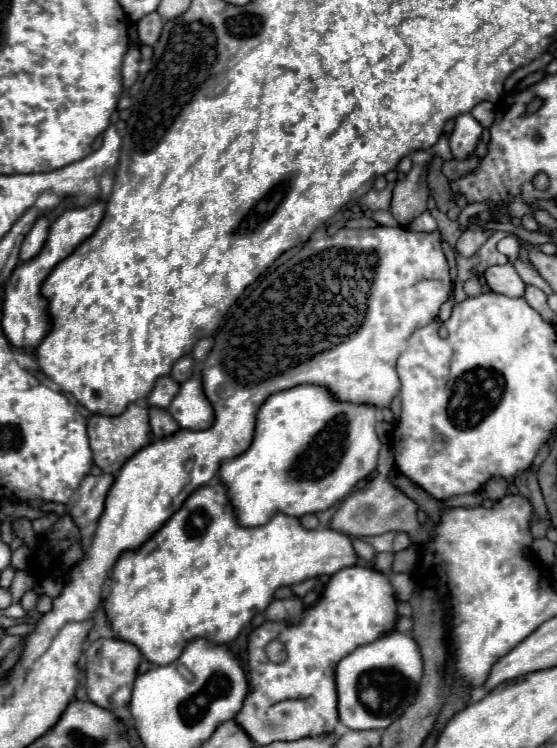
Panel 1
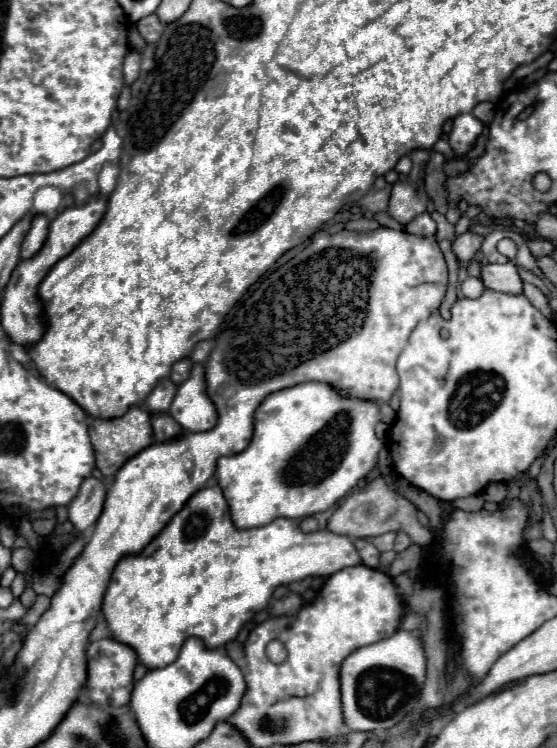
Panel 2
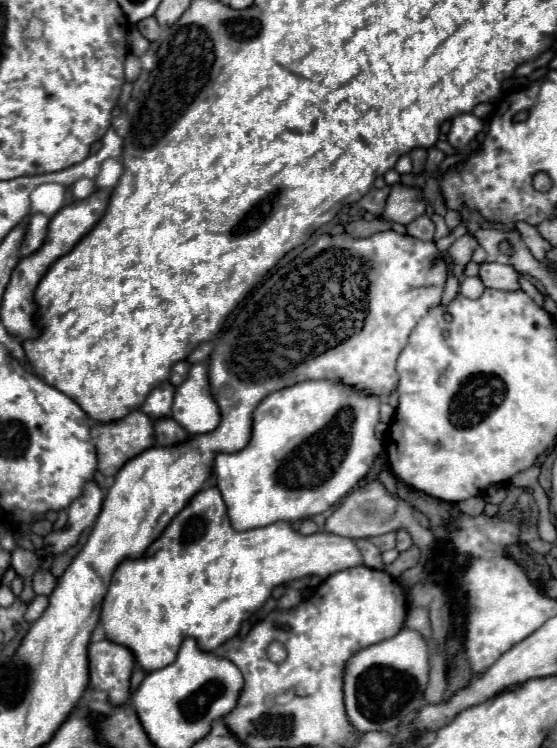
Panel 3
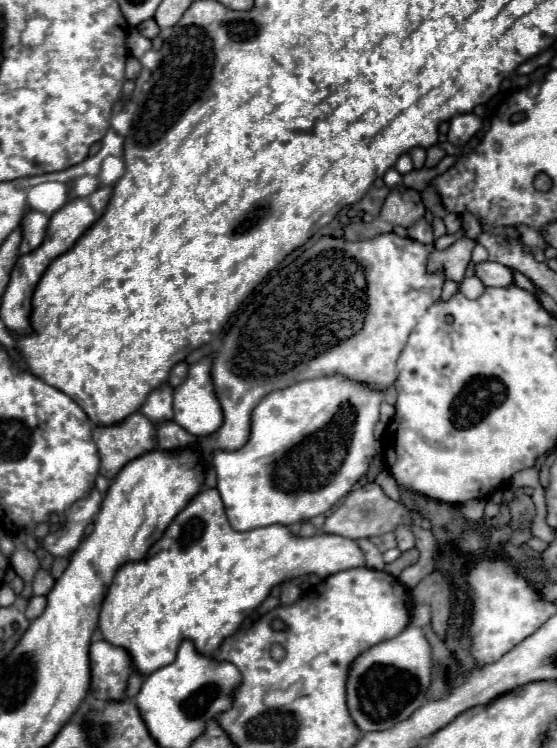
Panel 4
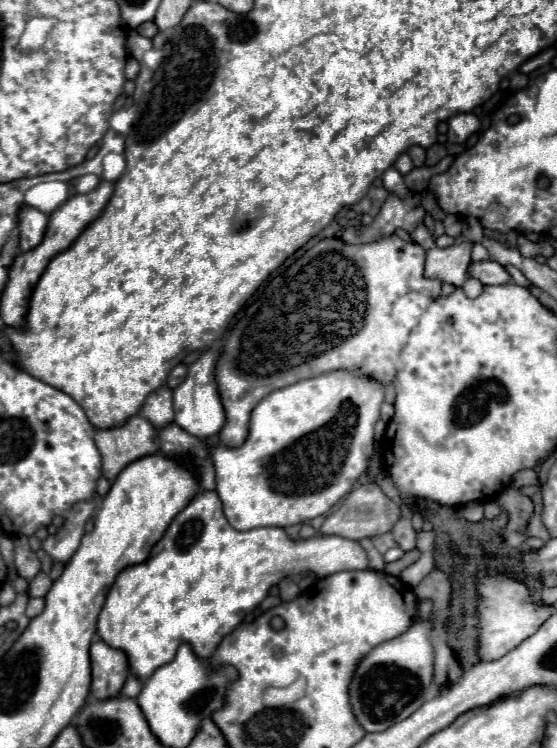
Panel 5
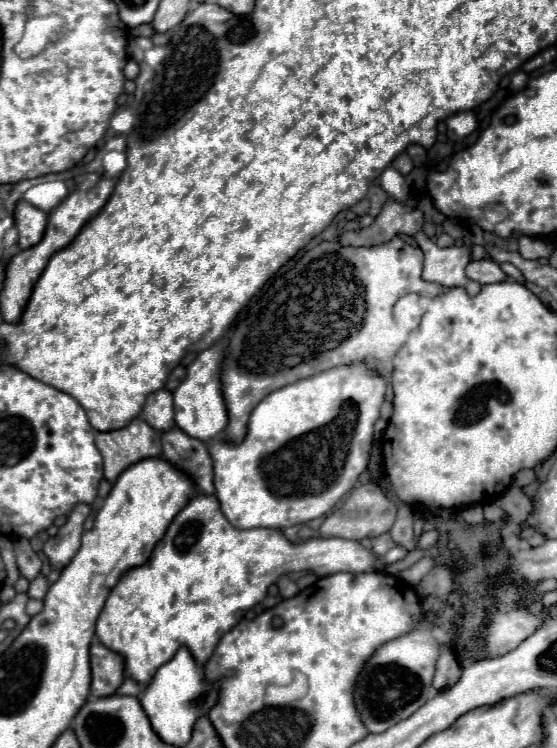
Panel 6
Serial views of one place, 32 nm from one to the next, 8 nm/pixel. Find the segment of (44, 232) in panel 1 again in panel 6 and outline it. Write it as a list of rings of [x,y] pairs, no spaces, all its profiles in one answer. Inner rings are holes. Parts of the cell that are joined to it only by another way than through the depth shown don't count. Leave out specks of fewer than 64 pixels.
[[[22,200],[16,206],[16,228],[20,234],[20,242],[18,242],[20,250],[28,250],[42,240],[46,222],[48,222],[48,214],[34,208],[32,204]]]

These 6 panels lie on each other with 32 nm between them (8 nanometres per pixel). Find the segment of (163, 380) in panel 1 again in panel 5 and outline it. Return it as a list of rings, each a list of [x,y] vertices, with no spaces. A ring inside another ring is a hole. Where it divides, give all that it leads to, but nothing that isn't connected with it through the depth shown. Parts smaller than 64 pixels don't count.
[[[160,386],[154,390],[144,406],[140,408],[140,414],[150,420],[156,428],[162,428],[172,422],[172,390],[168,386]]]

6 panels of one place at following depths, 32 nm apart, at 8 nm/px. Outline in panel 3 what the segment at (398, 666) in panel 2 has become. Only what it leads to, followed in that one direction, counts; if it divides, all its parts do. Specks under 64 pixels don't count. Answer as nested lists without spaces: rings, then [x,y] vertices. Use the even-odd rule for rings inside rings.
[[[400,630],[396,636],[358,650],[344,666],[344,708],[350,726],[358,732],[390,732],[398,724],[410,720],[424,704],[424,688],[428,682],[428,646],[416,630]]]

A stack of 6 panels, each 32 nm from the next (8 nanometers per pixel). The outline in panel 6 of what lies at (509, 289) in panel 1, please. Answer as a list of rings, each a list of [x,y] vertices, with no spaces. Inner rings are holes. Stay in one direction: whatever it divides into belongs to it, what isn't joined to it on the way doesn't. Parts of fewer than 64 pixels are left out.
[[[472,260],[466,268],[466,276],[480,284],[496,284],[508,278],[494,260]]]

